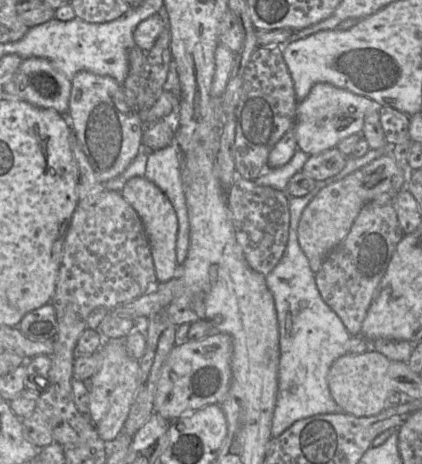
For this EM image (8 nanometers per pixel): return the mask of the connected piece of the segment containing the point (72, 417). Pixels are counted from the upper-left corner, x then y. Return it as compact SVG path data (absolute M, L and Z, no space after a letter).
M105 190L96 198L86 198L82 201L78 202L77 208L75 209L72 219L70 222L70 225L67 230L67 234L65 237L64 247L63 247L63 256L62 261L59 269L58 274L58 281L56 285L55 292L53 294L51 304L54 306L56 311L56 318L58 322L58 332L54 338L54 351L50 357L51 359L51 368L49 370L49 387L46 391L43 393L40 393L39 399L37 402L37 408L36 411L39 411L40 413L43 413L43 415L46 417L52 431L52 437L53 441L56 443L61 444L62 446L76 446L75 444L82 444L86 442L88 439L91 438L98 438L99 435L89 419L87 415L81 414L77 407L75 406L75 403L73 401L73 392L72 392L72 379L73 379L73 363L75 360L74 357L74 350L76 348L77 342L81 336L81 334L85 331L87 327L87 319L89 314L97 307L105 307L109 311L115 309L117 306L121 304L125 304L127 302L133 301L147 292L149 292L154 285L157 283L157 277L156 272L154 268L153 258L150 250L150 244L147 237L147 234L145 232L144 225L142 223L141 218L137 214L137 212L134 210L134 208L128 204L125 199L123 198L121 192L118 191L109 191Z

